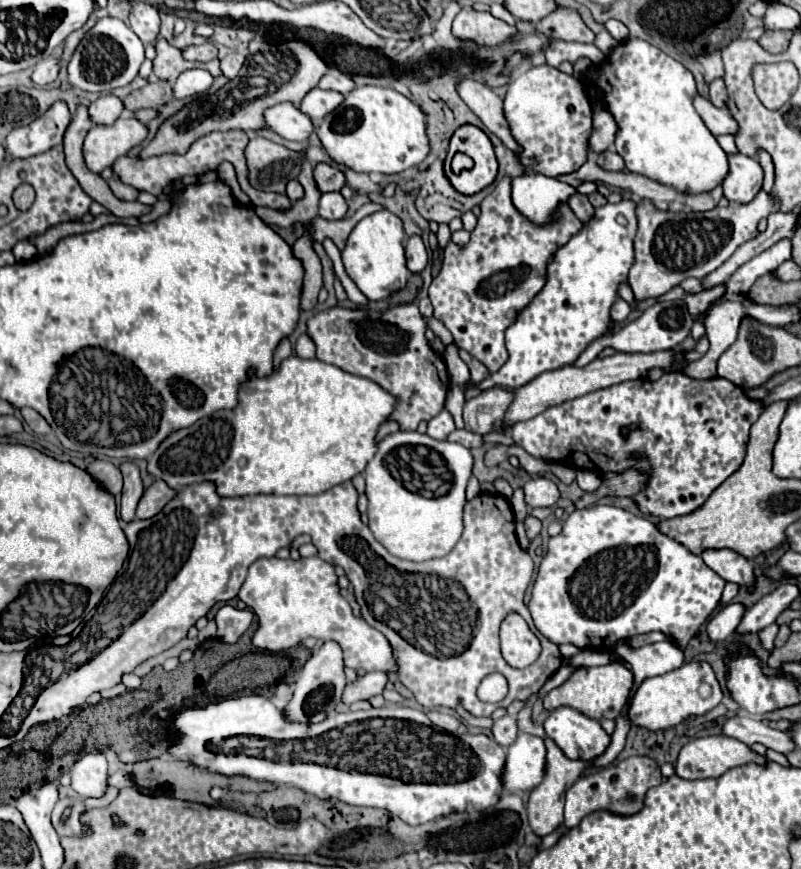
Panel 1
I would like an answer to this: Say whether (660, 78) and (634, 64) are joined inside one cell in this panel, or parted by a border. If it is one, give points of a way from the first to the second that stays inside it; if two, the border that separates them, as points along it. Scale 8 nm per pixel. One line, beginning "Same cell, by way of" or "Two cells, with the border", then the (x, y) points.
Same cell, by way of (661, 79)

